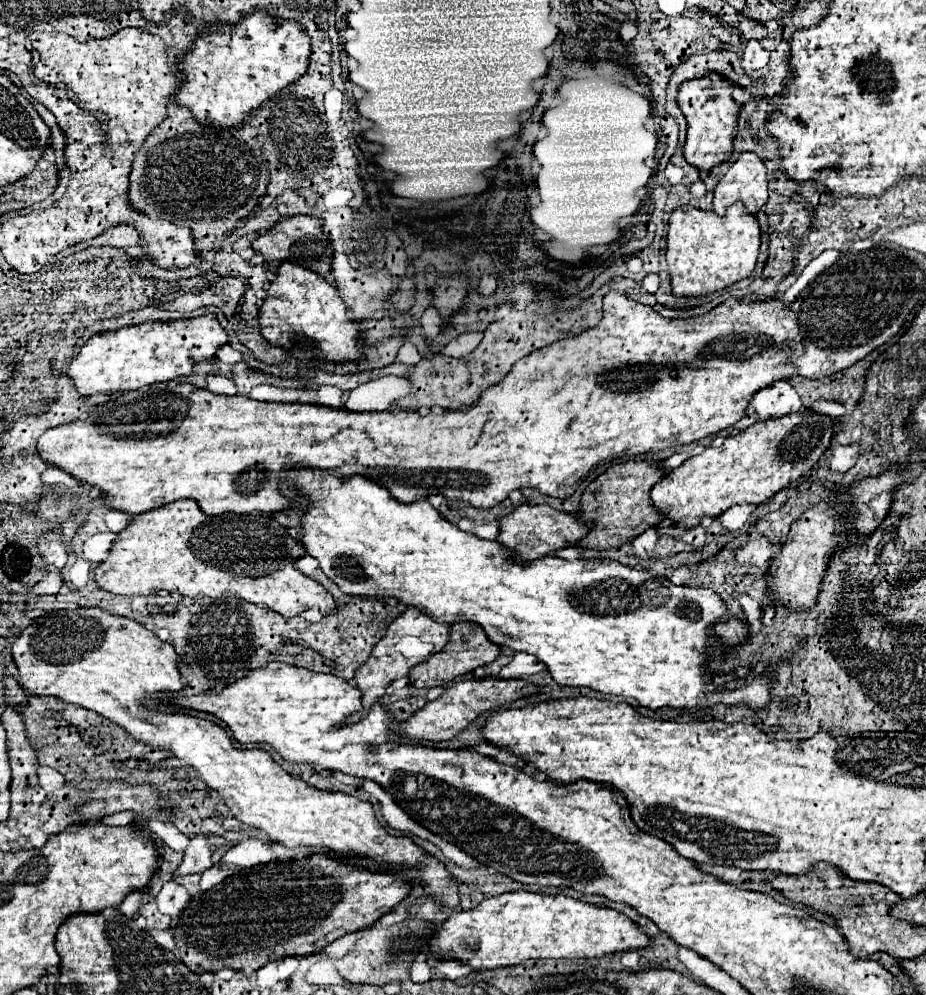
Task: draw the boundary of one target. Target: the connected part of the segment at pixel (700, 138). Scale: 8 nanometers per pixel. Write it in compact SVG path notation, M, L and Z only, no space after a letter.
M708 77L684 81L678 89L678 105L688 121L688 137L684 143L684 157L696 169L710 171L714 165L726 161L732 151L732 141L738 127L738 105L732 99L730 83L714 83Z

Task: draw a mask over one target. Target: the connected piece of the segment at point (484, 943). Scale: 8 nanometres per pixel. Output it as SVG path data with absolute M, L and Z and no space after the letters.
M530 891L502 893L496 897L484 899L478 907L470 911L462 911L462 913L454 911L448 917L448 921L442 925L442 931L438 929L436 933L432 933L432 937L436 937L436 941L430 941L432 947L428 949L432 955L458 959L474 967L476 971L520 965L526 959L548 959L548 957L592 959L592 957L604 957L604 955L626 951L626 949L642 949L652 945L652 939L644 935L640 925L636 925L624 913L616 909L586 903L566 895L544 895L544 893L530 893Z

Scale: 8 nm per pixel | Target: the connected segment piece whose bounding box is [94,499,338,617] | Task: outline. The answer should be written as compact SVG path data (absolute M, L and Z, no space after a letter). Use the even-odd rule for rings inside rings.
M180 499L180 501L174 501L174 503L168 503L156 511L146 511L146 513L140 513L134 517L134 521L126 527L126 531L118 533L114 545L112 545L112 551L108 555L108 559L104 559L96 569L94 569L94 575L96 575L96 583L110 591L110 593L116 593L116 595L150 595L150 593L158 593L160 589L164 591L180 591L182 595L186 597L194 597L194 599L200 599L200 597L238 597L238 599L244 599L244 601L250 601L250 603L256 603L256 605L266 605L268 609L276 611L276 613L282 613L284 617L296 617L300 615L302 611L306 609L312 609L312 607L318 607L322 615L330 615L330 613L336 613L338 605L334 601L334 597L326 591L324 585L320 585L318 581L306 577L304 573L300 573L294 563L306 555L306 549L300 541L296 541L294 537L290 537L286 533L286 527L282 527L274 517L272 513L250 513L250 515L236 515L236 513L222 513L222 515L206 515L202 513L202 509L196 505L196 501L192 499Z

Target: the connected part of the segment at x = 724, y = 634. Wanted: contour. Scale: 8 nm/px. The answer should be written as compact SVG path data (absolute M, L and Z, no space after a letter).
M730 617L726 621L718 621L714 631L720 635L724 645L738 645L748 637L746 621L740 621L740 619L734 619L734 617Z

